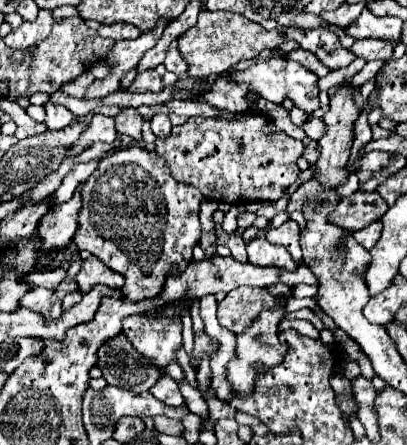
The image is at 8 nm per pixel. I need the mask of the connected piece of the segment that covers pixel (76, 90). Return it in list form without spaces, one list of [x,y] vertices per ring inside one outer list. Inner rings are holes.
[[[86,72],[86,74],[82,74],[82,76],[78,76],[78,80],[74,80],[74,82],[68,82],[66,86],[62,86],[62,90],[66,92],[66,94],[70,94],[70,96],[82,96],[84,92],[86,92],[86,88],[90,86],[94,82],[94,76],[92,76],[92,72]]]

